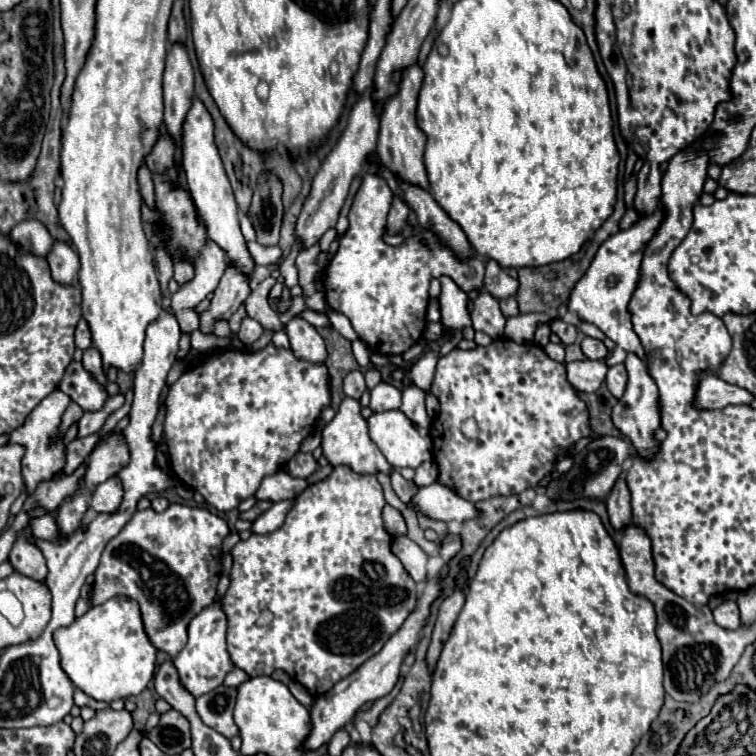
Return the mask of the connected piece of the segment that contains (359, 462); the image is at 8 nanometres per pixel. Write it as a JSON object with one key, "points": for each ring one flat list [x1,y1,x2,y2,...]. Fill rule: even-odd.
{"points":[[343,398,335,418,331,422,325,424,323,432,321,432,321,448,323,448,323,456,329,460,331,466,349,466,355,474,377,474,383,472,387,476,393,474,393,466,383,458,383,454,379,452,379,448,371,442,369,438,369,428,367,428,367,420,361,416,361,404,353,398]]}

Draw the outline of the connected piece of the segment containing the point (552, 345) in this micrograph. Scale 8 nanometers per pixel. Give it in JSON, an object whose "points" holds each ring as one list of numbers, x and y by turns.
{"points":[[549,342,545,346,545,352,549,358,557,360,557,362,565,362,565,346,563,344,557,344,557,342]]}

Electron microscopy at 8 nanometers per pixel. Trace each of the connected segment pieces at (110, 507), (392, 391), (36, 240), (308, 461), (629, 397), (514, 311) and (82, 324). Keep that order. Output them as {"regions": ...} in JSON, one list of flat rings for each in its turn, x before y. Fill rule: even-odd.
{"regions":[[[111,476,107,482,101,482,93,496,91,496,91,508,95,512,115,512,123,500,123,486,117,476]],[[381,382,371,390,371,410,373,412,385,412,385,410,397,410,401,406,401,390,393,384]],[[23,220,19,222,13,230,11,230,11,238,17,246,21,246,23,250,35,254,35,256,45,256,51,246,53,246,53,238,47,232,47,228,39,222,39,220]],[[299,452,295,454,295,458,291,458,291,462,287,462,287,472,293,476,293,478,307,478,309,474,313,474,317,468,317,462,311,454,305,454,305,452]],[[629,354,625,360,627,366,627,390,623,392,623,398,617,400,617,404,611,410,611,420,615,424,615,428,621,430,621,434,625,434,637,448,637,454,643,458,651,458,659,446,659,442,653,438,653,432,659,428,659,394,657,394,657,386,653,382,653,378,647,372,647,366,641,358,637,358,635,354]],[[513,296,499,300,499,306,501,306,501,312,503,312,507,318,509,318,509,316,517,316,517,314,519,314,519,308,517,308,517,300,515,300]],[[83,318,79,320,77,330,75,330,75,346,81,350,87,350,91,346,91,332,89,332,89,326]]]}

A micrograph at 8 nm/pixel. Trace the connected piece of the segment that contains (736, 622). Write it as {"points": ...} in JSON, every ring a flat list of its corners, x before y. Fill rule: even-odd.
{"points":[[723,602,721,606,717,606,717,608,713,610,713,616,715,616,715,622,717,622,721,628,737,630,737,628,741,626,737,602]]}

